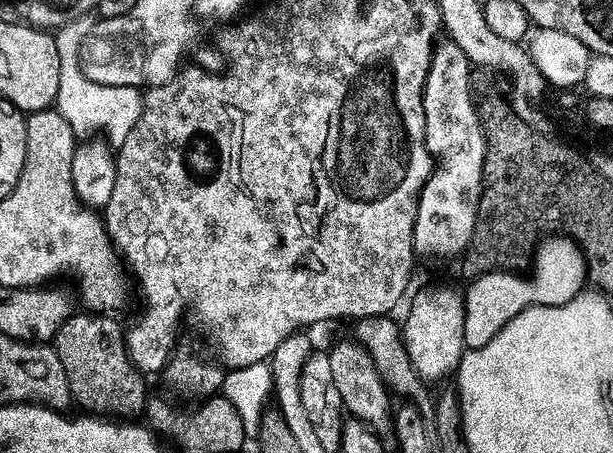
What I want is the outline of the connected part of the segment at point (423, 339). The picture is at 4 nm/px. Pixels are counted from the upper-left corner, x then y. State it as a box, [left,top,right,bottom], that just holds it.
[402,288,467,384]

